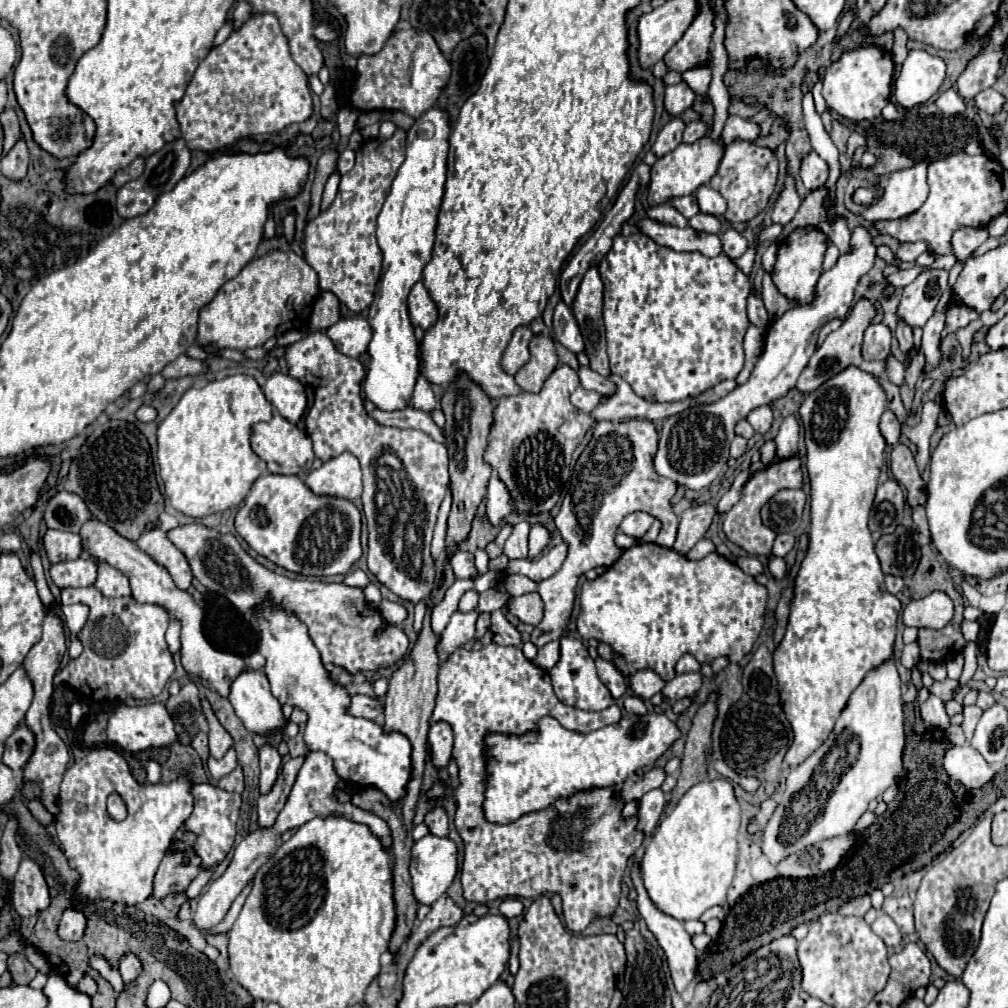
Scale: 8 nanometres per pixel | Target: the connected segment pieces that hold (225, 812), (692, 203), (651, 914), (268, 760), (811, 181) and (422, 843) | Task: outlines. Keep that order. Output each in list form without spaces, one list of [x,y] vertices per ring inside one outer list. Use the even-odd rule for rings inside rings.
[[[192,784],[190,792],[194,796],[194,810],[192,810],[190,818],[182,824],[182,828],[174,834],[172,840],[174,842],[180,840],[182,832],[194,832],[196,842],[194,842],[192,850],[200,858],[200,868],[216,868],[226,858],[230,848],[234,846],[242,796],[234,794],[234,792],[226,792],[212,784]]]
[[[680,196],[680,198],[672,198],[670,204],[684,216],[684,218],[692,218],[694,214],[700,212],[698,208],[698,202],[696,202],[696,196]]]
[[[634,864],[634,866],[632,866],[630,876],[632,876],[634,888],[636,888],[636,892],[638,892],[638,896],[636,896],[636,908],[638,908],[638,914],[640,914],[640,918],[644,918],[644,922],[646,922],[646,926],[648,926],[648,930],[656,936],[656,940],[658,940],[658,944],[660,944],[660,948],[664,950],[666,960],[668,960],[668,968],[670,968],[672,982],[674,982],[676,990],[678,990],[678,992],[682,992],[688,984],[692,984],[692,982],[696,980],[696,970],[698,970],[696,948],[694,948],[694,944],[692,944],[692,940],[690,940],[690,934],[684,930],[684,922],[682,922],[682,920],[676,920],[676,918],[672,918],[672,916],[668,916],[668,914],[660,912],[660,910],[652,904],[652,900],[650,900],[650,896],[648,896],[648,892],[646,892],[646,888],[644,888],[644,884],[642,884],[638,864]]]
[[[266,744],[264,748],[260,748],[260,784],[258,784],[260,794],[270,792],[270,788],[274,786],[274,780],[278,778],[280,764],[282,764],[282,758],[274,746]]]
[[[810,152],[802,162],[802,182],[808,190],[822,188],[828,180],[828,164],[816,154]]]
[[[424,836],[412,846],[410,876],[414,878],[414,898],[418,904],[434,904],[456,876],[456,844],[450,838]]]

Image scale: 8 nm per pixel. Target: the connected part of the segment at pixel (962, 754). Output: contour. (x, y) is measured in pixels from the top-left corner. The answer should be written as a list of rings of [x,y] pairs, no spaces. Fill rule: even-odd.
[[[970,744],[948,748],[942,766],[952,780],[966,788],[982,788],[994,776],[994,768]]]

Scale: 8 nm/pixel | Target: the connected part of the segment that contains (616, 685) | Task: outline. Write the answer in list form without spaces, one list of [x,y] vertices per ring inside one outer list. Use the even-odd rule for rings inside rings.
[[[600,657],[595,660],[595,665],[602,684],[612,692],[614,698],[620,698],[626,692],[626,688],[628,688],[626,682],[624,682],[624,676],[610,662],[606,662]]]

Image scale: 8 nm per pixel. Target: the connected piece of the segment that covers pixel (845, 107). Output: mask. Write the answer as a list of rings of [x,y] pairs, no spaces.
[[[860,46],[856,50],[844,52],[836,62],[828,66],[822,96],[828,108],[832,108],[834,112],[838,112],[848,120],[854,122],[872,120],[878,118],[882,108],[888,104],[892,76],[894,76],[894,62],[890,52],[878,46]]]

